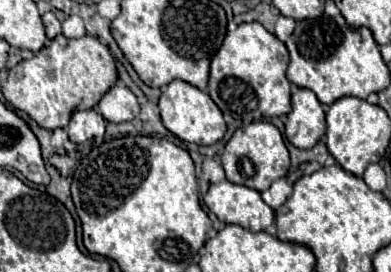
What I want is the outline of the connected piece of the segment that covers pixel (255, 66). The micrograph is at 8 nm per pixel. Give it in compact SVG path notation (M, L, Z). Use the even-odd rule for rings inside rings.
M260 22L240 24L234 32L228 32L220 50L212 58L210 66L210 82L208 82L208 94L218 104L218 108L242 124L250 124L254 120L262 118L274 118L290 112L290 82L286 78L288 68L288 50L284 42L280 42L274 34L270 34Z

